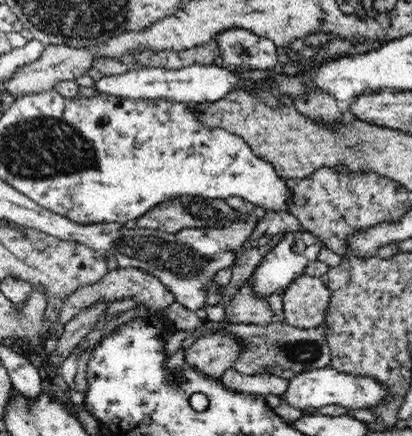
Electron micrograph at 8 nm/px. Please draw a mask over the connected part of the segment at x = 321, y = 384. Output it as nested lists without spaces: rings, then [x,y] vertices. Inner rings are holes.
[[[329,366],[294,374],[282,385],[281,402],[297,410],[313,410],[327,404],[341,404],[345,408],[369,408],[389,398],[389,389],[371,377],[348,375]]]

